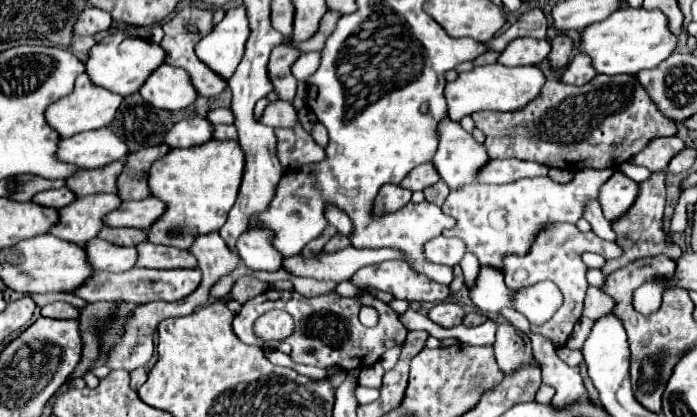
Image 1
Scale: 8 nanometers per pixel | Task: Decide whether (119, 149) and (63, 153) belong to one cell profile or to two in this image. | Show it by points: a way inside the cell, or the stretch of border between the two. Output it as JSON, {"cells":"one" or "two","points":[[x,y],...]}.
{"cells":"one","points":[[82,148]]}

